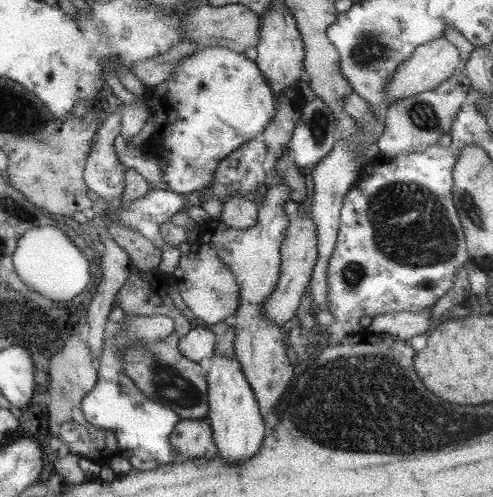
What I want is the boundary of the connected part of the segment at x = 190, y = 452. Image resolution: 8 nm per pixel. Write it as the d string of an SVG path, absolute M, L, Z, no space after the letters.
M203 420L177 422L169 435L169 442L177 457L181 456L185 461L195 458L212 460L217 453L209 424Z

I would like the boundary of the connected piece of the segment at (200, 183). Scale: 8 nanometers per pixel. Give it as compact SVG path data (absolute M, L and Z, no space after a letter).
M207 47L193 55L180 58L174 74L165 82L145 87L145 104L155 122L151 137L141 146L148 156L155 157L163 180L170 186L169 192L181 194L203 191L210 184L216 164L235 150L241 143L256 139L276 111L273 93L254 62L244 54L223 47Z

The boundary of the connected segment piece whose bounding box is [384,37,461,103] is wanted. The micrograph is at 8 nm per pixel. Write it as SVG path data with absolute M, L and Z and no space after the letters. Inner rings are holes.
M444 37L417 46L407 60L399 63L387 86L384 86L387 103L424 90L433 90L436 86L439 86L440 82L447 80L449 75L457 70L456 67L459 62L461 62L459 50L453 44L447 42Z

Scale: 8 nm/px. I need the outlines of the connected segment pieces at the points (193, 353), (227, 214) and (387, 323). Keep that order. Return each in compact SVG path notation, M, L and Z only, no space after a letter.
M192 327L187 334L179 337L178 351L191 362L199 362L203 358L213 357L215 338L211 330Z
M235 195L222 203L220 219L235 230L251 228L257 220L258 202L256 198Z
M426 308L421 312L407 310L379 314L371 319L365 330L374 335L385 333L395 340L407 342L411 336L417 336L417 334L431 329L430 310L431 308Z

